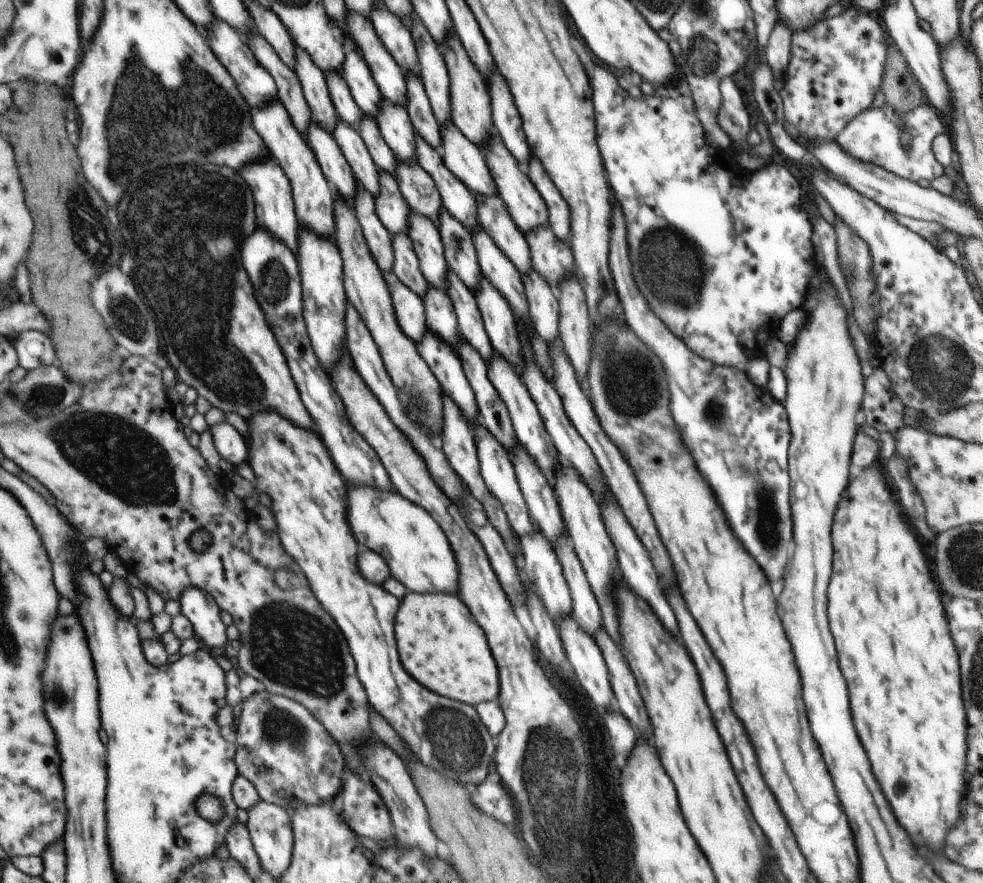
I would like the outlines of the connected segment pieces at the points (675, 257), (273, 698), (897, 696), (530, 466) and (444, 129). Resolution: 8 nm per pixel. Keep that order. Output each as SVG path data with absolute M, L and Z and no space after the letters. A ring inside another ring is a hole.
M591 66L591 96L595 96L595 124L599 124L599 152L603 152L603 164L607 164L607 180L611 180L611 192L619 202L625 222L627 222L627 240L631 240L631 260L635 260L635 280L639 280L639 288L647 292L647 300L651 300L651 308L655 308L655 316L675 332L675 336L683 336L691 348L700 357L715 360L713 364L723 364L724 367L735 367L742 370L749 360L765 356L765 348L770 338L776 337L779 321L787 312L801 306L804 300L807 280L813 274L813 250L811 250L811 226L807 222L807 214L803 206L799 206L799 184L797 180L779 166L778 161L761 170L745 170L735 164L734 158L727 150L721 150L716 144L711 144L706 136L706 130L698 119L695 104L690 96L672 95L668 98L643 96L642 99L629 98L627 92L617 84L615 76L607 72L603 66ZM635 228L643 228L643 240L635 240ZM655 228L663 228L667 236L655 236Z
M265 690L244 702L237 724L239 775L248 778L264 801L285 808L316 807L341 790L345 756L318 717L299 701Z
M875 465L866 466L857 474L851 484L847 484L847 492L843 492L843 504L839 504L839 512L835 512L835 576L831 576L831 588L827 588L827 600L831 600L831 608L827 608L827 616L831 616L831 632L835 632L835 648L839 648L839 664L843 664L843 672L847 672L847 680L851 680L851 712L855 712L855 728L859 728L859 736L863 736L863 748L867 748L867 756L871 756L871 764L875 764L875 776L879 776L879 784L883 784L883 792L887 792L887 800L895 804L895 812L899 812L899 820L903 820L903 828L915 836L915 844L927 842L931 850L941 848L945 834L961 818L962 798L965 790L964 768L966 761L966 722L964 706L961 704L961 686L959 686L959 666L957 652L953 640L947 630L945 610L941 604L941 594L937 586L931 582L931 572L925 564L925 556L915 534L901 520L899 508L891 498L891 492L879 474Z
M519 443L509 458L530 520L554 548L554 540L562 537L565 528L551 481Z
M451 120L441 123L440 135L440 157L453 176L472 194L495 194L495 182L489 174L481 148L470 143Z

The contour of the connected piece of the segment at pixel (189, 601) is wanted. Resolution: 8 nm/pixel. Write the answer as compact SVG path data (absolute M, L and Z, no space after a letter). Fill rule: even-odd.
M189 587L183 591L179 602L182 606L182 613L193 623L196 639L203 640L211 648L223 648L227 639L227 625L221 620L221 608L210 592L199 587Z

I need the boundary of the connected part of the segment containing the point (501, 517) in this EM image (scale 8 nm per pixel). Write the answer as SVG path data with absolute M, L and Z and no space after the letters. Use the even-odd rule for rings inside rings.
M441 395L442 400L442 425L440 426L440 437L442 440L442 453L445 455L449 466L458 476L463 486L482 504L481 512L485 513L485 519L489 520L504 540L504 544L511 552L519 550L518 537L513 534L501 503L495 498L483 482L479 472L479 463L476 455L476 444L473 438L472 428L464 414L459 410L456 402L447 395Z

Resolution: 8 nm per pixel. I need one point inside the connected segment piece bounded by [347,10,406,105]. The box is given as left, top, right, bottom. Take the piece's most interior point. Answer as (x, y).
(389, 77)

